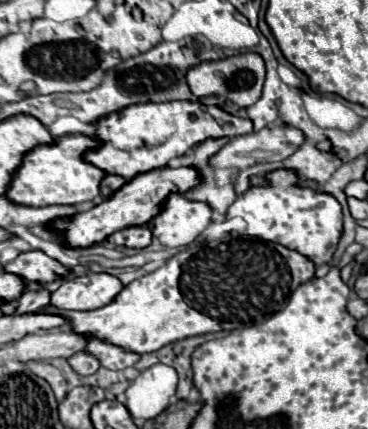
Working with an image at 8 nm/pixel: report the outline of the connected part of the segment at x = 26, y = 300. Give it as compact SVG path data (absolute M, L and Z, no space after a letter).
M40 288L40 290L28 290L20 296L20 304L18 304L18 310L20 314L32 314L32 312L38 312L42 308L48 308L50 306L50 292L46 288Z

